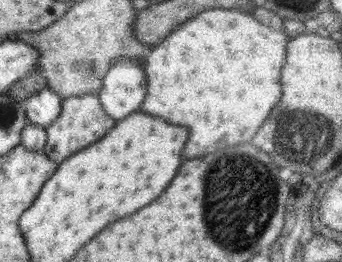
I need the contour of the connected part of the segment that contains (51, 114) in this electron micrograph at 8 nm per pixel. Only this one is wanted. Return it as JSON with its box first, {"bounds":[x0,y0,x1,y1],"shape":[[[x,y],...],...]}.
{"bounds":[24,87,63,129],"shape":[[[48,87],[26,99],[24,104],[27,122],[46,129],[58,119],[63,97]]]}

